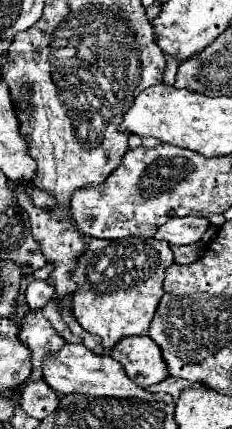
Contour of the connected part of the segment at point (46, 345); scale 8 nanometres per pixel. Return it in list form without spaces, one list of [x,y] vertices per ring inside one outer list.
[[[31,311],[21,323],[21,341],[29,345],[33,353],[33,371],[27,377],[25,385],[33,381],[41,381],[41,361],[49,357],[49,353],[57,353],[61,345],[65,345],[63,337],[51,327],[51,323],[41,315],[41,311]]]

